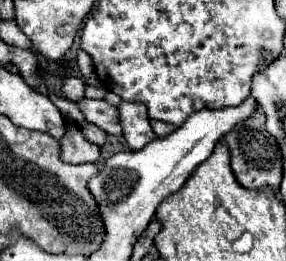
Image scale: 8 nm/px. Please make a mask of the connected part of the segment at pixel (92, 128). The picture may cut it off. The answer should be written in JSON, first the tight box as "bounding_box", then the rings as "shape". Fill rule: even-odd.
{"bounding_box":[80,122,106,146],"shape":[[[84,122],[84,124],[80,126],[80,130],[84,132],[84,136],[86,136],[90,142],[94,142],[94,144],[98,144],[98,146],[102,146],[104,140],[106,140],[106,132],[104,132],[102,128],[98,128],[96,124]]]}

